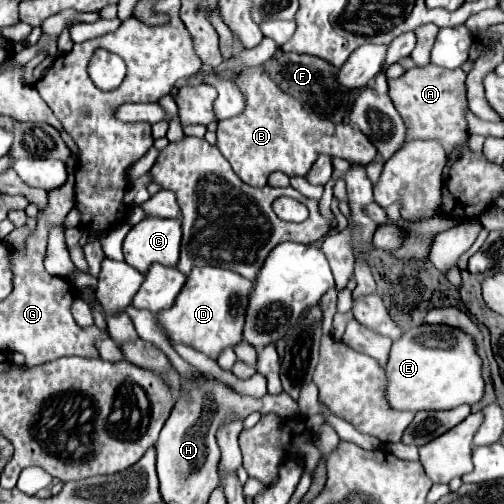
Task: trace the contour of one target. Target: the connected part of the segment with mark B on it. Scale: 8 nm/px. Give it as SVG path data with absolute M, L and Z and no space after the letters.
M240 68L234 82L246 96L246 108L242 114L218 122L216 148L230 162L242 182L262 188L266 186L268 176L276 170L288 176L306 176L320 154L364 166L378 158L374 144L358 128L352 128L350 124L334 124L308 112L298 100L282 92L262 68Z

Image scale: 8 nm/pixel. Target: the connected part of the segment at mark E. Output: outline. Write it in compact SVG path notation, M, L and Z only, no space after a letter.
M416 326L412 330L406 330L400 340L392 342L388 364L386 364L386 400L390 408L396 410L452 410L460 404L474 404L484 394L484 378L482 378L482 360L476 354L474 340L450 326Z

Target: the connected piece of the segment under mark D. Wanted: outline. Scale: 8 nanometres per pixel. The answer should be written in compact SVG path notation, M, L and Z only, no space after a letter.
M214 266L194 268L186 278L186 284L180 290L174 306L158 312L156 318L172 344L182 342L206 354L208 358L218 360L224 348L234 348L234 344L242 340L242 326L250 290L252 282L236 272Z

